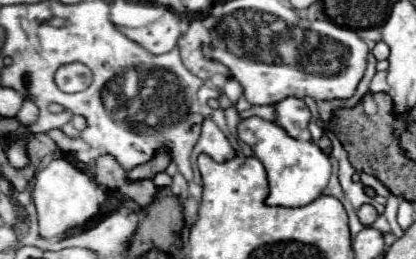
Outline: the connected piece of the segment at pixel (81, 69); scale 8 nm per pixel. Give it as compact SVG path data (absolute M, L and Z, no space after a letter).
M74 62L74 64L60 66L54 80L56 80L56 86L64 92L80 92L80 90L90 86L92 72L90 72L88 66Z

